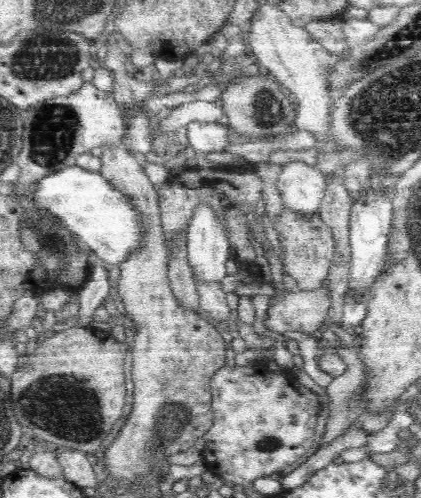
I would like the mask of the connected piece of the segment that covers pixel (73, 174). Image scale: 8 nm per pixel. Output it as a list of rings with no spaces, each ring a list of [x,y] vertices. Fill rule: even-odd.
[[[78,165],[67,166],[37,180],[34,190],[25,200],[36,204],[34,208],[44,208],[53,214],[60,220],[60,224],[76,234],[82,245],[92,250],[102,262],[119,266],[143,243],[139,214],[129,203],[127,196],[112,188],[100,171],[89,171]]]

